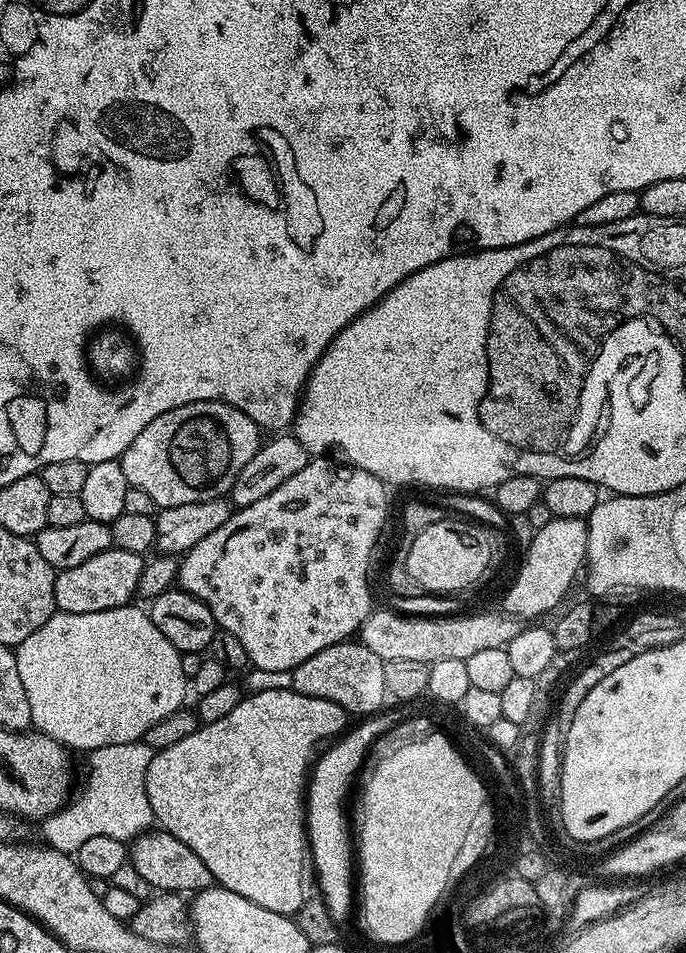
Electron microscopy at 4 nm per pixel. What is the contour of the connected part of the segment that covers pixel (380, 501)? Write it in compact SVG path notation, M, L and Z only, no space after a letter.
M328 458L309 459L308 465L290 482L282 482L278 490L266 494L266 498L258 498L245 508L236 508L229 520L214 534L206 534L202 542L198 542L192 549L183 553L178 564L178 584L185 592L194 594L200 600L210 606L214 614L217 625L224 628L230 635L236 636L238 643L244 647L246 655L252 659L251 667L262 671L292 671L306 658L314 658L318 650L326 650L326 646L345 643L349 638L355 637L364 626L364 621L372 615L374 605L372 605L372 592L368 589L368 563L372 560L372 551L376 548L376 539L380 536L380 531L384 528L384 519L388 516L388 492L385 481L379 480L374 474L355 466L345 466L343 463L331 464Z

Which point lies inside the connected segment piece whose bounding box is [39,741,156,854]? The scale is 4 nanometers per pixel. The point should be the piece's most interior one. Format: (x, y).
(115, 789)

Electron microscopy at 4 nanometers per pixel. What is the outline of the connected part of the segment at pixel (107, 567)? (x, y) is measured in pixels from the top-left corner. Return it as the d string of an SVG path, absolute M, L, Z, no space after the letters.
M113 546L102 554L94 554L94 558L79 566L59 569L54 582L54 602L57 609L70 614L94 614L98 610L132 604L132 596L135 597L138 593L138 582L142 578L145 563L143 555Z

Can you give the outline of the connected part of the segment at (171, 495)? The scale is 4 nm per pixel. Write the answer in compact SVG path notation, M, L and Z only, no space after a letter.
M199 400L186 406L178 406L174 410L166 410L166 414L158 414L130 446L120 455L122 474L126 474L128 487L143 490L154 498L157 509L177 508L187 504L201 504L211 500L219 500L231 493L238 474L250 458L260 449L262 429L242 410L224 404L220 400Z

